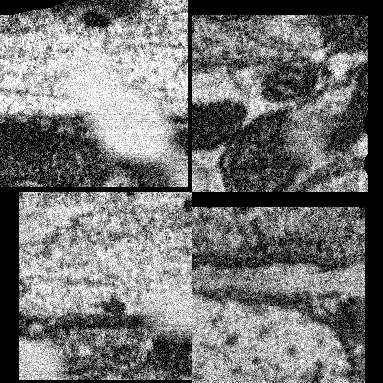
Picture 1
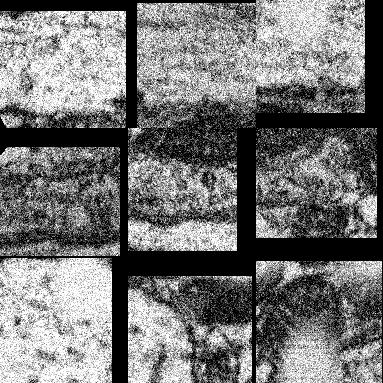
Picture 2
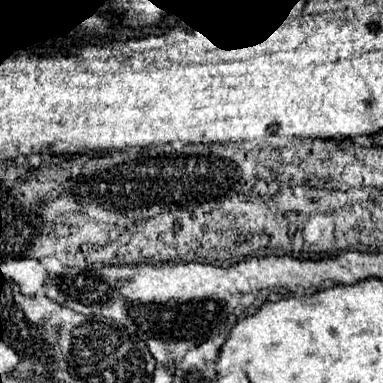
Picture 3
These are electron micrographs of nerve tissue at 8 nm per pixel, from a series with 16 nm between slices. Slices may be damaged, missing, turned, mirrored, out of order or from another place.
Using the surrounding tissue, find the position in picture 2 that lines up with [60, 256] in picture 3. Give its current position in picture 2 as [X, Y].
[339, 191]

